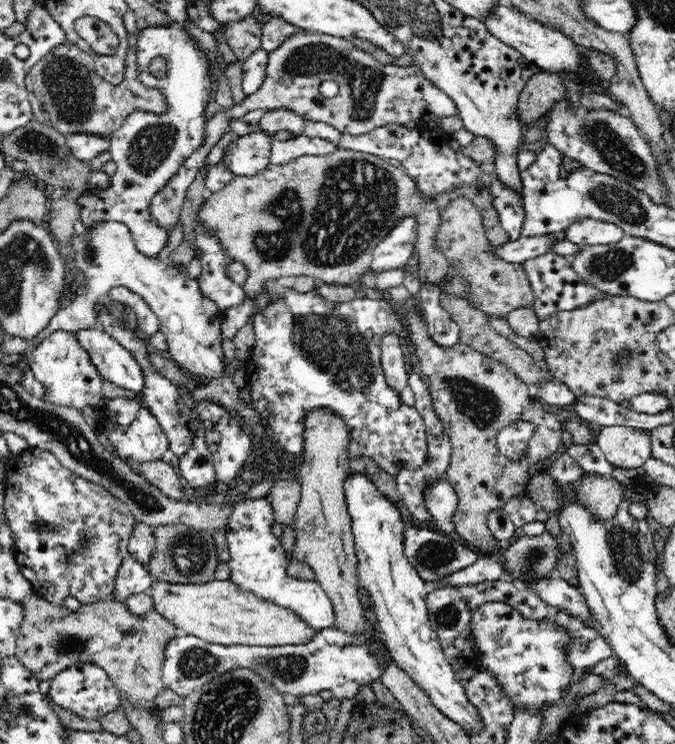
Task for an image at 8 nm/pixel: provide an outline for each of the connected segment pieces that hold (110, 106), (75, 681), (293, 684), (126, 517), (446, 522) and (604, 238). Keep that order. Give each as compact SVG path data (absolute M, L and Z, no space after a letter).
M68 40L47 52L25 76L33 119L55 128L63 135L92 133L110 137L130 113L138 110L166 113L166 95L158 89L142 85L138 79L136 48L128 47L125 76L120 84L106 82L94 66L93 58Z
M76 663L74 666L69 666L59 672L51 682L48 698L54 704L86 720L101 719L121 706L118 688L115 688L114 682L112 682L108 673L96 664Z
M335 627L319 630L308 643L282 646L250 646L210 644L201 638L184 633L172 639L165 650L162 680L166 689L178 695L188 695L230 669L249 668L260 675L268 687L288 697L318 695L329 690L341 702L356 696L358 688L381 678L385 664L390 663L381 632L373 627L370 632L348 634Z
M28 446L20 454L11 457L10 462L5 467L5 485L6 492L3 505L6 520L8 520L7 525L12 531L13 550L15 551L15 557L22 576L32 585L33 594L45 597L46 600L53 601L54 604L61 604L66 596L73 596L81 604L92 604L109 600L112 597L115 584L117 583L116 577L118 569L122 564L122 558L129 554L128 543L130 536L132 536L132 528L134 528L134 524L137 522L136 517L130 512L129 506L121 500L118 500L118 498L111 496L110 492L102 486L92 483L90 480L65 469L54 454L38 447Z
M447 477L439 478L429 486L424 504L431 516L431 526L442 533L443 530L446 530L446 534L450 533L455 528L452 518L458 508L457 493L448 483Z
M592 219L578 220L578 222L570 224L564 234L566 234L567 240L580 248L618 243L626 236L623 228L618 227L616 224Z

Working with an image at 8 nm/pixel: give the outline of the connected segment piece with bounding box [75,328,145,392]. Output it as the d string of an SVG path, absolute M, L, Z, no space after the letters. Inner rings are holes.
M102 328L82 329L75 332L75 337L104 381L132 392L145 390L141 365L109 333Z

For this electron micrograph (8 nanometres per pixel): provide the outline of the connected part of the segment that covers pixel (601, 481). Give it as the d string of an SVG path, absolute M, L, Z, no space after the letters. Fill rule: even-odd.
M586 473L576 490L577 500L597 517L597 520L614 518L620 502L624 500L624 489L614 477L597 473Z

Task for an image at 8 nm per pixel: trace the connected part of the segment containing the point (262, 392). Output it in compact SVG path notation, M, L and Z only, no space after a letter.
M277 279L266 281L263 290L266 293L270 293L270 295L274 295L275 299L254 315L253 328L256 344L252 348L248 362L244 364L245 386L251 394L250 400L252 406L258 411L262 420L264 420L264 424L268 424L271 435L278 442L280 448L286 454L300 454L304 452L305 416L310 411L326 408L327 410L334 411L334 415L338 415L338 418L346 421L346 427L348 427L348 433L350 433L350 444L347 445L348 460L357 458L357 456L374 459L374 463L378 464L378 467L390 473L390 475L396 475L399 471L397 464L403 464L404 468L408 470L416 470L416 468L424 466L426 460L428 460L428 457L426 457L428 456L428 443L426 443L426 425L422 421L422 415L415 408L410 408L408 404L402 402L401 396L397 393L396 389L386 384L381 365L382 336L386 336L386 334L398 335L402 332L402 328L404 328L402 314L398 312L393 302L389 298L377 300L367 297L356 297L353 301L334 303L318 295L316 289L306 292L306 294L298 294L294 289L280 286Z

